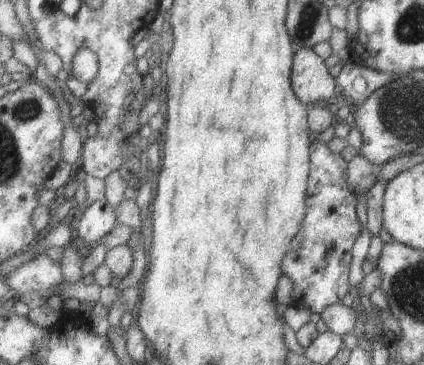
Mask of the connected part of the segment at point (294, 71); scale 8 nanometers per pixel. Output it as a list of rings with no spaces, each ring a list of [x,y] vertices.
[[[310,47],[300,48],[293,54],[290,82],[294,96],[305,106],[322,100],[335,100],[340,95],[335,78],[324,65],[324,59]]]

